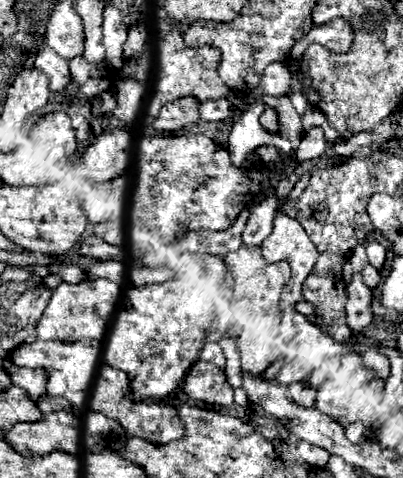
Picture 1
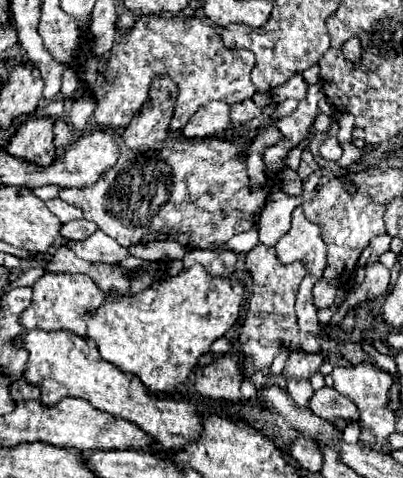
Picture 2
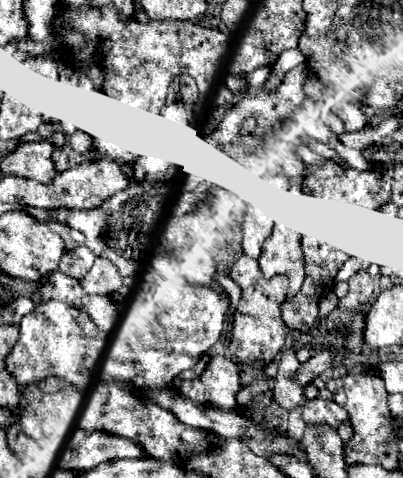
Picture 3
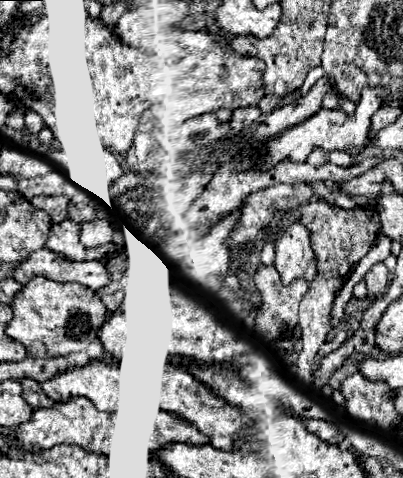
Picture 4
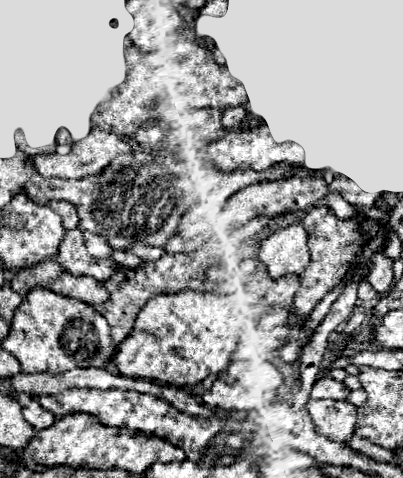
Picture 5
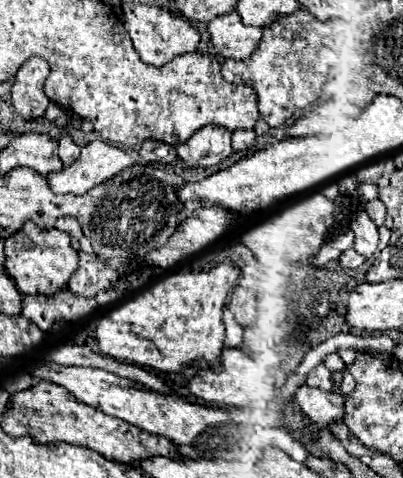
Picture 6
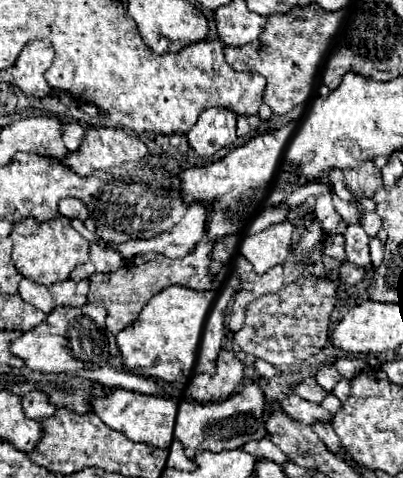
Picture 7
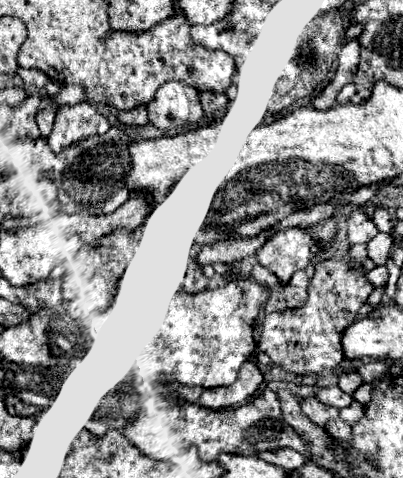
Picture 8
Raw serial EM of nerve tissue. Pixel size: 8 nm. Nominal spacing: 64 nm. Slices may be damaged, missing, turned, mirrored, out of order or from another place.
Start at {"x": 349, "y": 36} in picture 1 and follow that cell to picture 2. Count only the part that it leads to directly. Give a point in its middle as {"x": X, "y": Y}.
{"x": 353, "y": 51}

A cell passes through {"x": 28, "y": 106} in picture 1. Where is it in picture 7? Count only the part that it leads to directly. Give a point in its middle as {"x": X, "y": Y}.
{"x": 30, "y": 69}

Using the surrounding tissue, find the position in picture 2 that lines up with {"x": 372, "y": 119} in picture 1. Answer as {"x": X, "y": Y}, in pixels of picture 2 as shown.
{"x": 390, "y": 127}

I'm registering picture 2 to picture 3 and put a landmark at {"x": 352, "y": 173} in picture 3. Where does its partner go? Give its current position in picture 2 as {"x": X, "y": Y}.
{"x": 348, "y": 202}

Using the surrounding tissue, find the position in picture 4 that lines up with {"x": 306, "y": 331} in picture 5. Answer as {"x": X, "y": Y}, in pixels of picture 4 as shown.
{"x": 310, "y": 340}

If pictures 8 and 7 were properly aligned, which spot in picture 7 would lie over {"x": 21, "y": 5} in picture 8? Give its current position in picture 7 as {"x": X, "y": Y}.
{"x": 48, "y": 25}

